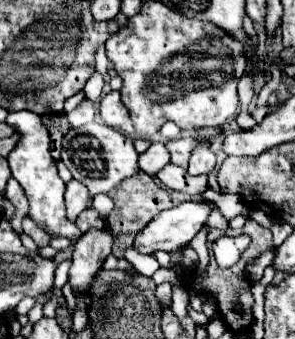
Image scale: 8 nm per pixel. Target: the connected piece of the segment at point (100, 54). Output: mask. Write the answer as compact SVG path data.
M99 45L97 47L97 51L95 51L95 68L96 71L101 73L101 75L107 75L109 70L107 67L108 59L105 53L105 47L103 45Z

